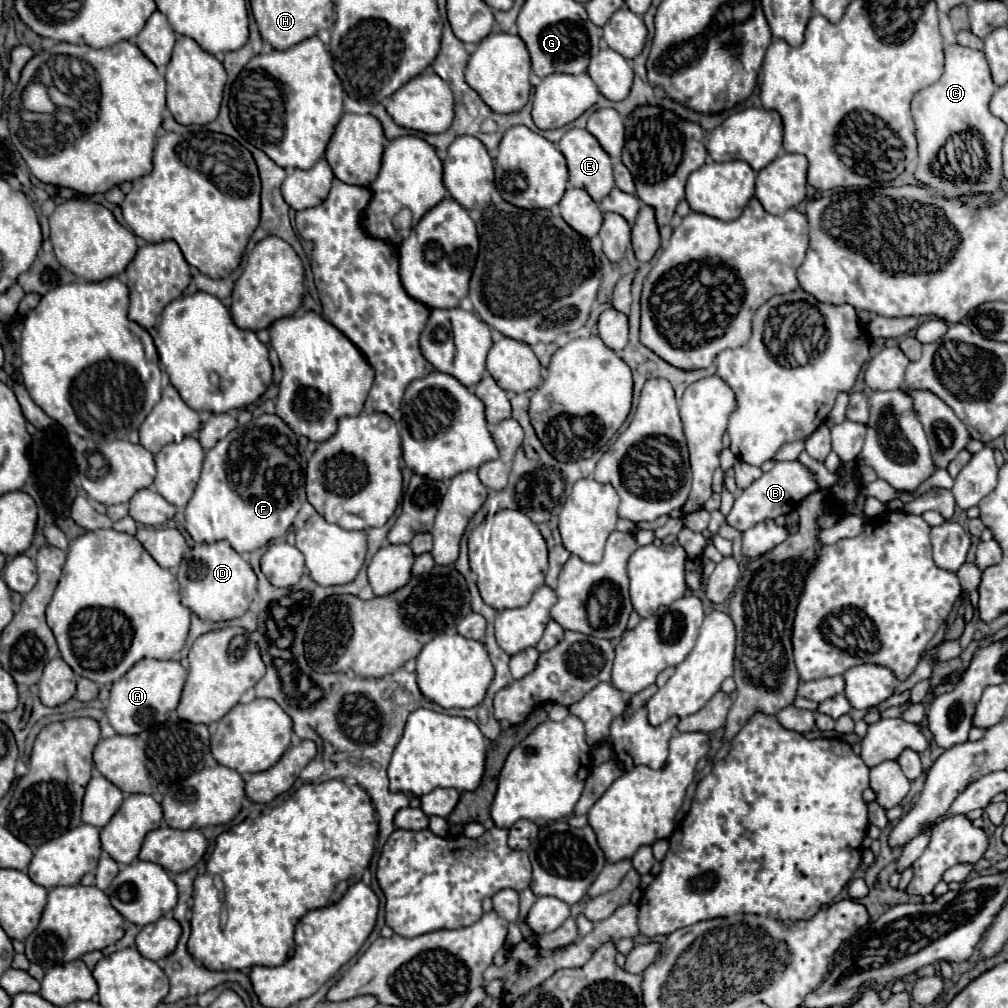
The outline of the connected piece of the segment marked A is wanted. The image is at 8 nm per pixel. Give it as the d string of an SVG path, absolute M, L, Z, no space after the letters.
M143 658L111 686L109 706L105 710L109 724L115 728L117 734L139 734L153 724L165 722L167 714L173 712L179 704L185 678L187 670L177 660L163 662L155 658Z

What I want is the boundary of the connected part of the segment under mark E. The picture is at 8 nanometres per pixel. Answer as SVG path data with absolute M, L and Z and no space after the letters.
M571 128L557 146L567 158L569 182L575 188L587 190L595 202L615 188L611 156L601 148L593 134L581 128Z

